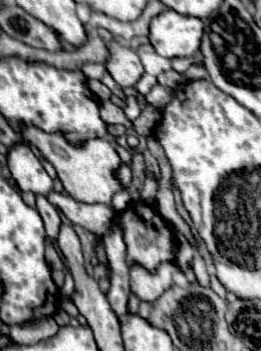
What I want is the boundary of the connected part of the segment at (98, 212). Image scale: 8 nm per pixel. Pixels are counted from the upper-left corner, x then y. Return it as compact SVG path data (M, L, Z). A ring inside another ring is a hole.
M51 191L47 195L49 203L55 205L73 225L79 225L95 235L105 235L109 231L109 215L115 215L115 211L103 203L87 205L81 201L75 201L73 197L65 193Z

